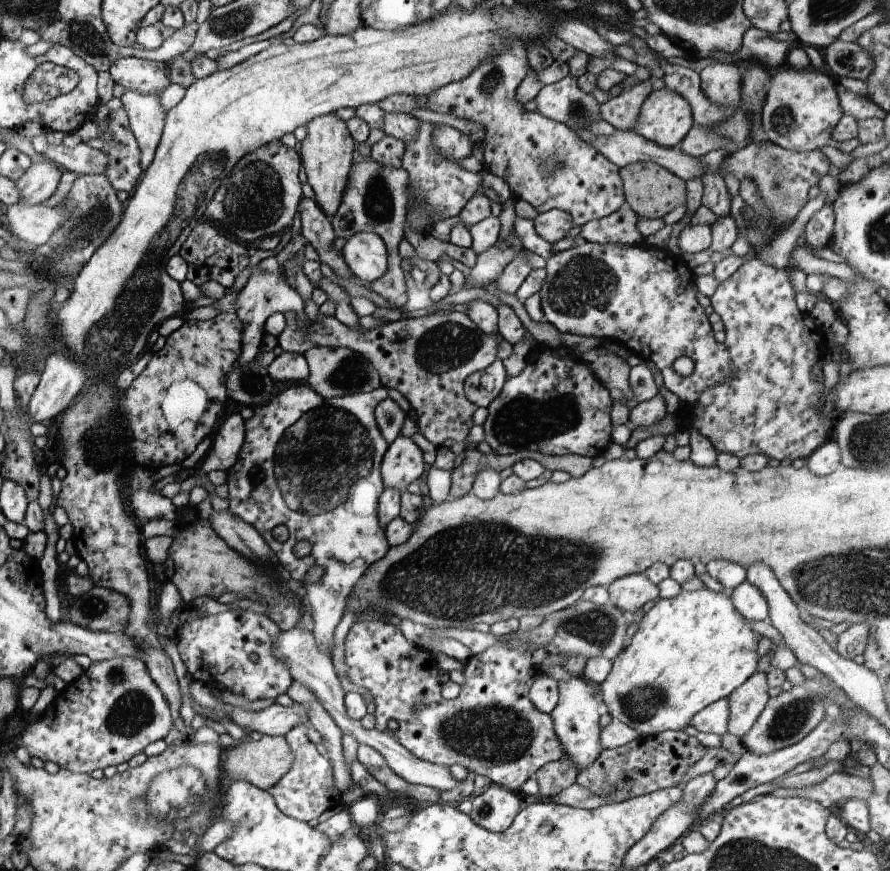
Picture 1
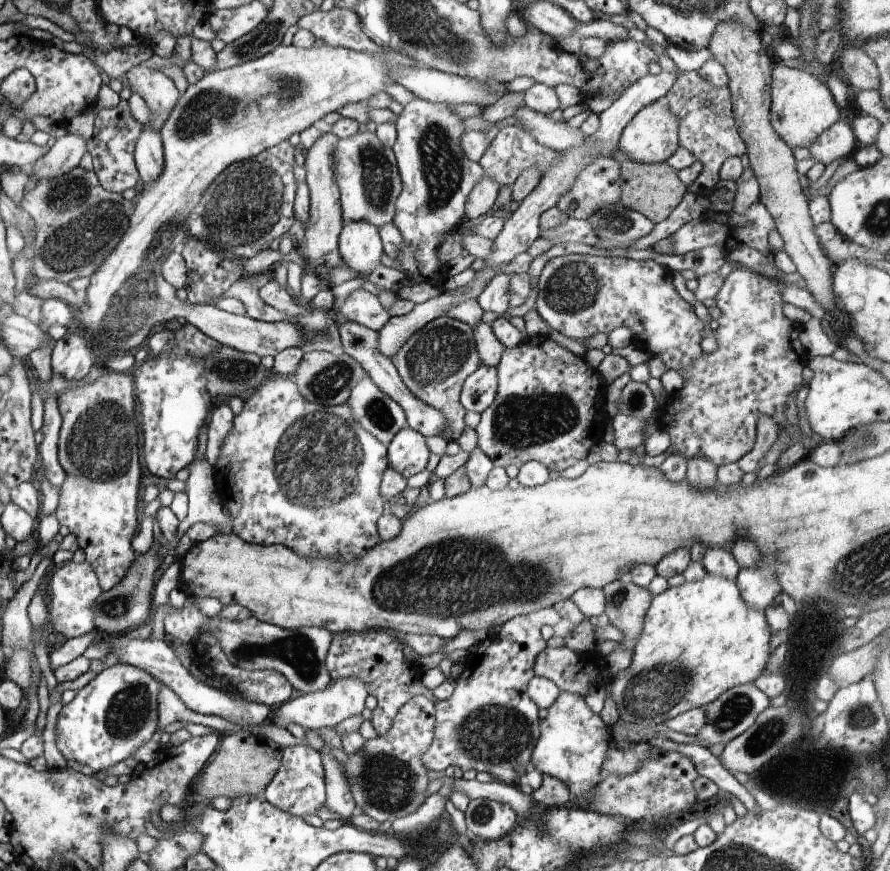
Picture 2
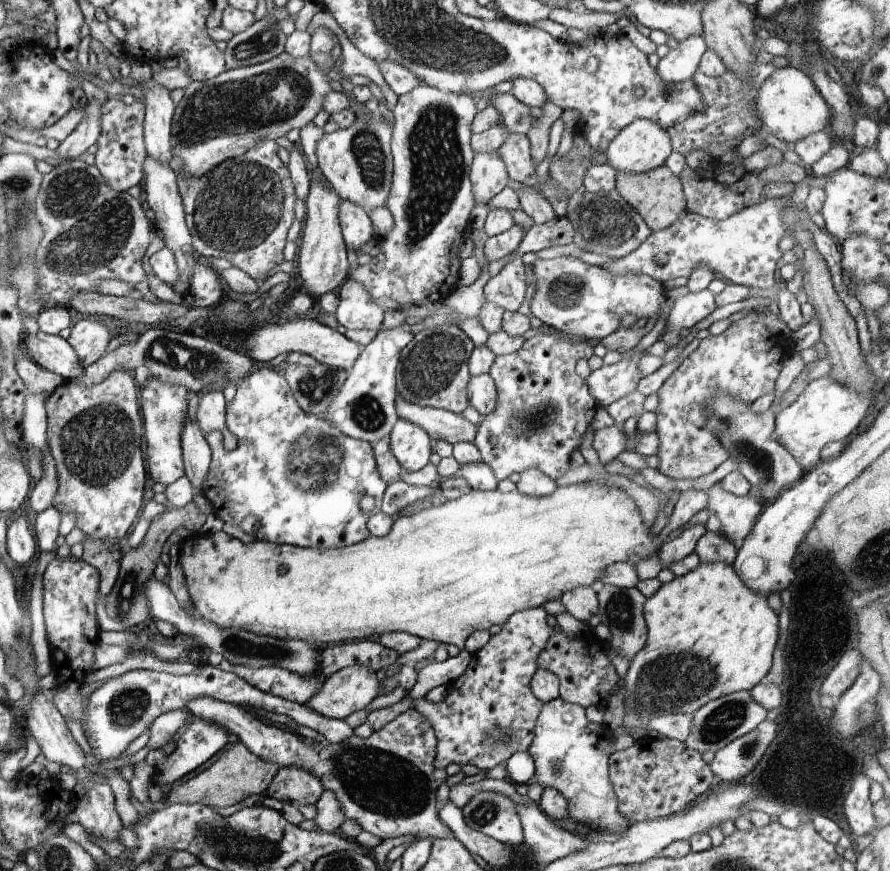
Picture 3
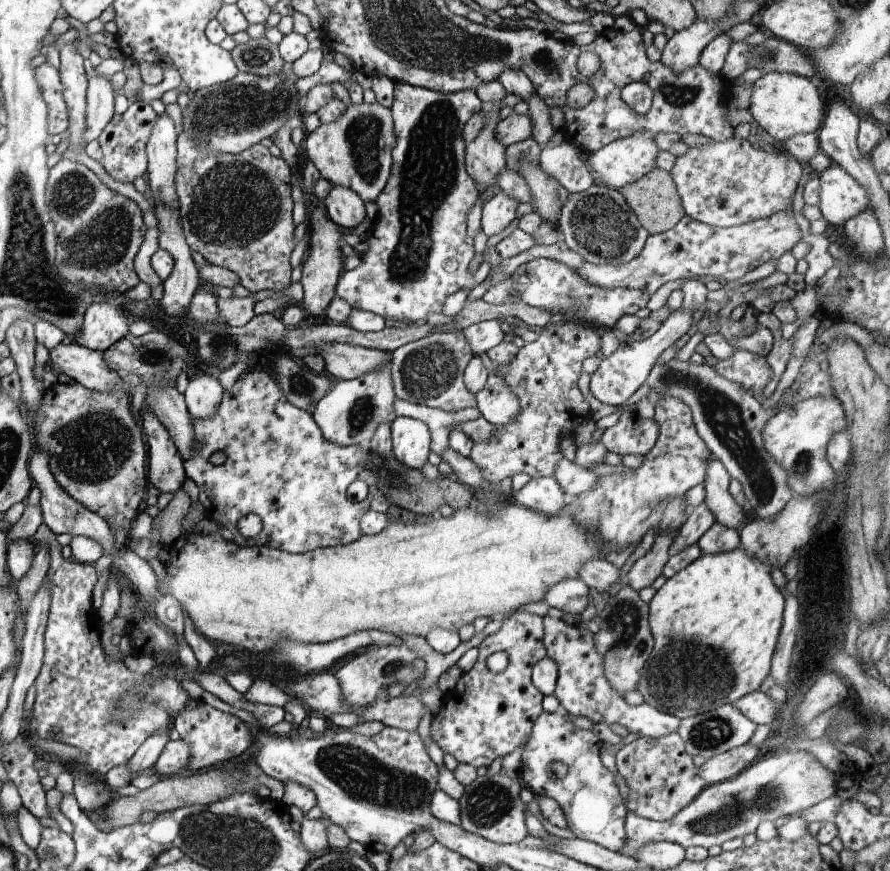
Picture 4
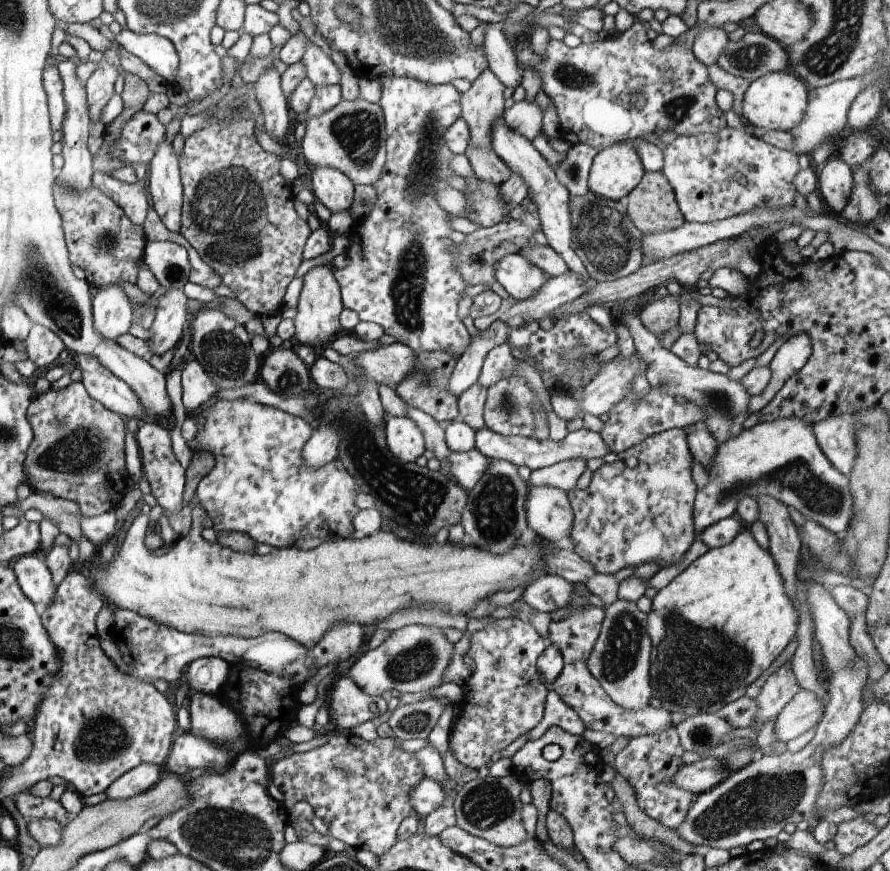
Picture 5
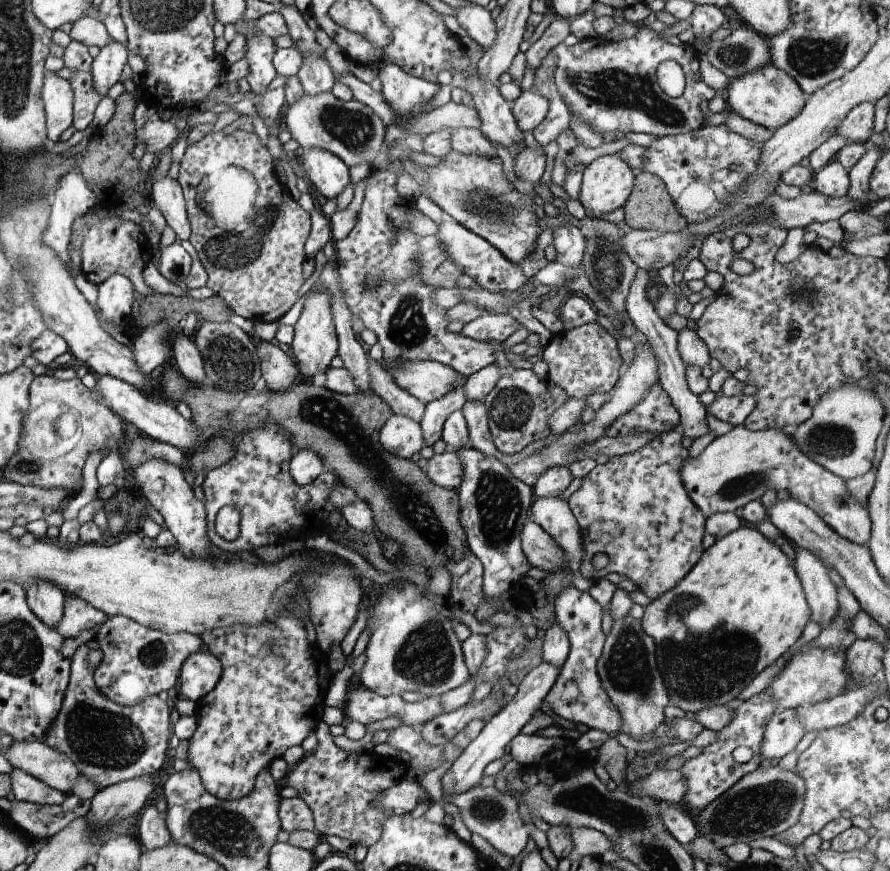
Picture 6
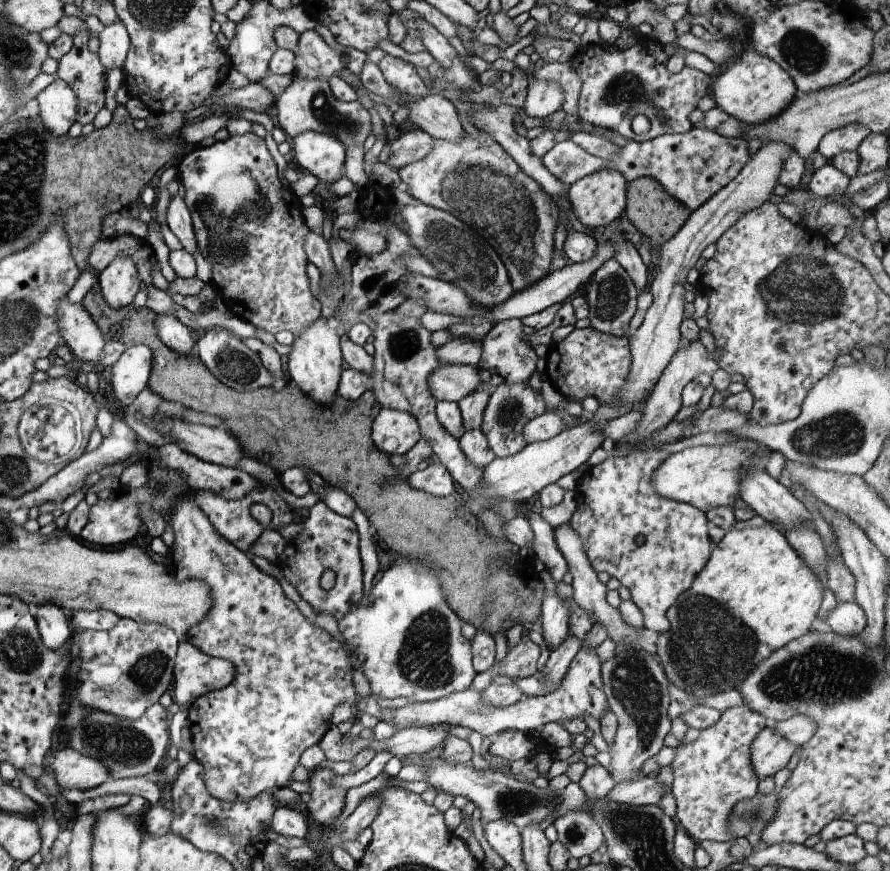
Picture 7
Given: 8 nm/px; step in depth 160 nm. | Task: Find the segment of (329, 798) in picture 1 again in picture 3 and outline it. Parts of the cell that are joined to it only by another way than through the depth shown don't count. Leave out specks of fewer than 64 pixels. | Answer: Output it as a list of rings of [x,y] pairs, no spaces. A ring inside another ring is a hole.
[[[298,766],[281,768],[264,796],[290,802],[293,805],[316,805],[323,794],[322,782],[308,770]]]

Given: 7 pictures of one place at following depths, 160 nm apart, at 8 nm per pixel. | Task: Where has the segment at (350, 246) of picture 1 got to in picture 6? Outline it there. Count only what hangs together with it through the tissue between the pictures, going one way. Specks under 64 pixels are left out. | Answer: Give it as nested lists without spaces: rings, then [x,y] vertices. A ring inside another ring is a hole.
[[[303,149],[302,161],[308,178],[327,200],[336,198],[351,182],[348,166],[324,149]]]

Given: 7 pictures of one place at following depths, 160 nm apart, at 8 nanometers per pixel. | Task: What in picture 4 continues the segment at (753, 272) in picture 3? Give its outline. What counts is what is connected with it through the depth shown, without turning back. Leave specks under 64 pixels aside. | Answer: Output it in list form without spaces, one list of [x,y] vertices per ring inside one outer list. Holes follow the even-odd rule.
[[[792,204],[785,211],[731,227],[710,226],[685,214],[674,228],[649,235],[640,254],[630,262],[621,265],[587,262],[576,270],[590,284],[605,289],[635,288],[646,291],[651,296],[662,284],[678,278],[687,281],[714,276],[716,279],[724,278],[727,283],[740,280],[746,272],[770,260],[778,261],[801,238],[800,227],[792,213]]]

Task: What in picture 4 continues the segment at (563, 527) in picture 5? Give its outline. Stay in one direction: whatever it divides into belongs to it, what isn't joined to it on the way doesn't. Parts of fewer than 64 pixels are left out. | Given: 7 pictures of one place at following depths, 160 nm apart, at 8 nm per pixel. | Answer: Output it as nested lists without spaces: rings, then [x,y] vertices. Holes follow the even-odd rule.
[[[555,477],[530,479],[517,493],[512,494],[514,502],[544,513],[557,515],[559,510],[568,503],[565,492]]]

